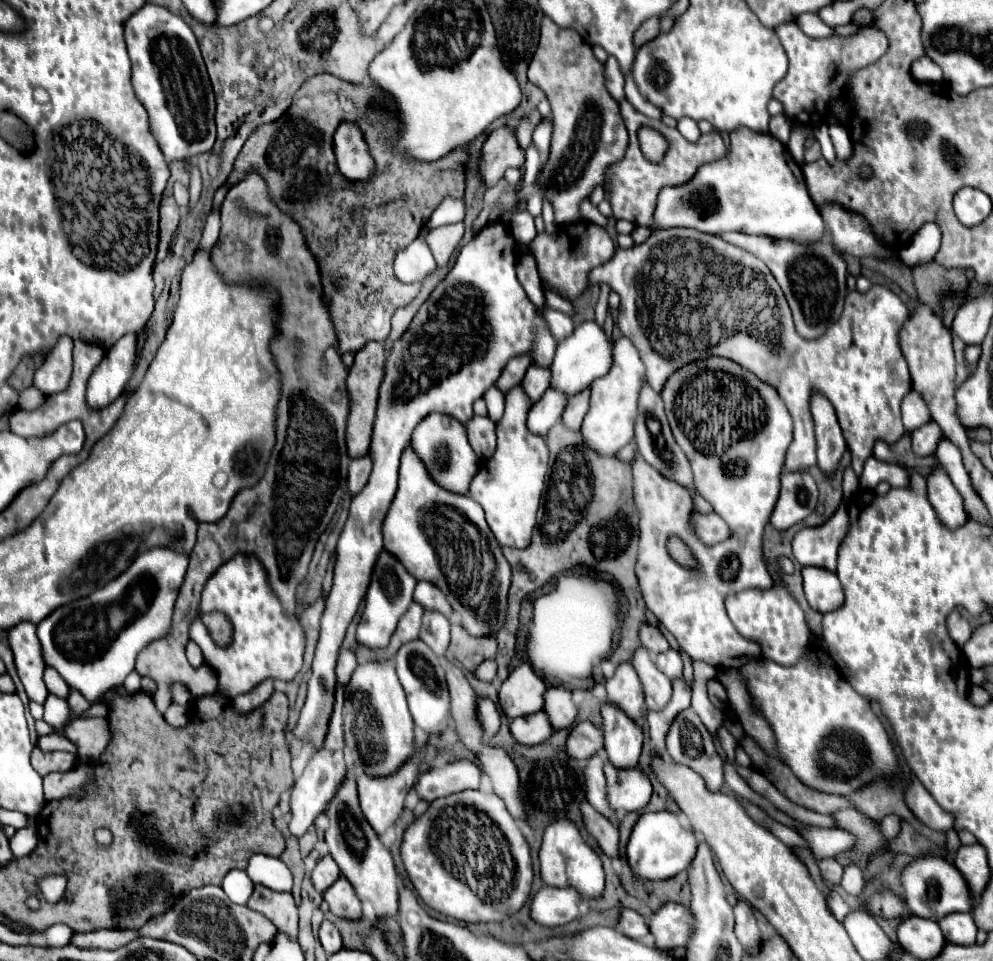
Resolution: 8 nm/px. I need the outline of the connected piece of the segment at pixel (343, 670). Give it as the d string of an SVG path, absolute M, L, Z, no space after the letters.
M348 648L348 654L340 654L340 658L338 658L338 684L340 686L338 688L346 686L352 672L356 670L356 666L358 666L358 662L356 662L356 654L352 648Z

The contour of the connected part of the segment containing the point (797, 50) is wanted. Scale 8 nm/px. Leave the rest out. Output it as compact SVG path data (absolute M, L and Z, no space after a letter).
M788 22L776 28L776 34L788 54L790 66L788 74L776 84L774 98L784 104L784 114L796 122L796 124L818 124L828 114L828 102L842 94L842 88L850 76L850 72L856 72L874 60L878 60L886 48L888 40L880 30L874 30L870 26L860 28L854 36L832 36L824 40L808 38L796 22Z

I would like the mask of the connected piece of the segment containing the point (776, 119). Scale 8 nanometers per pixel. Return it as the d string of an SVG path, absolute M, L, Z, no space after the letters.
M785 115L772 116L769 122L769 132L783 144L788 142L791 130L786 119Z

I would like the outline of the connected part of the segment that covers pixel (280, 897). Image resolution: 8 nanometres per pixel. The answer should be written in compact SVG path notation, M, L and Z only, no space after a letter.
M256 886L248 904L254 912L264 914L272 924L278 928L278 932L284 932L292 940L298 936L298 910L294 904L294 898L290 892L274 892L264 886Z

